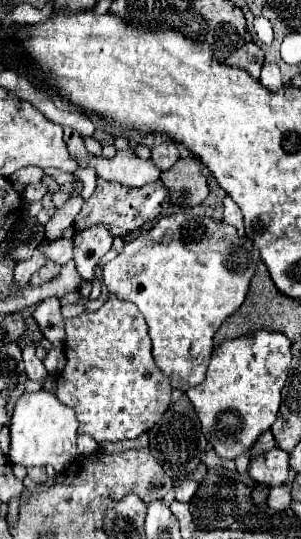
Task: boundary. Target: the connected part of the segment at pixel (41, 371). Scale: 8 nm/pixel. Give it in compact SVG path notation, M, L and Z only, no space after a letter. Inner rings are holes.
M28 345L22 353L24 353L24 363L26 363L26 375L28 375L28 379L32 379L32 381L44 381L46 377L48 377L48 373L46 373L46 367L42 365L42 361L36 357L36 353L34 353L34 345Z

